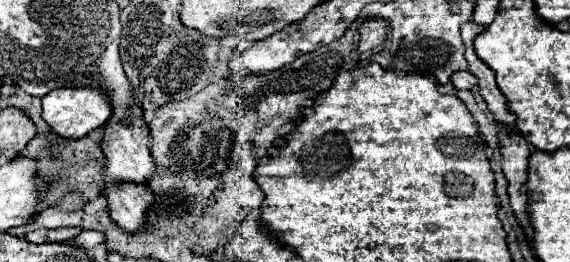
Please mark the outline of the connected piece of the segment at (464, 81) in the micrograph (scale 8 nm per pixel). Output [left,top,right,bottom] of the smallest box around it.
[450,72,478,90]

